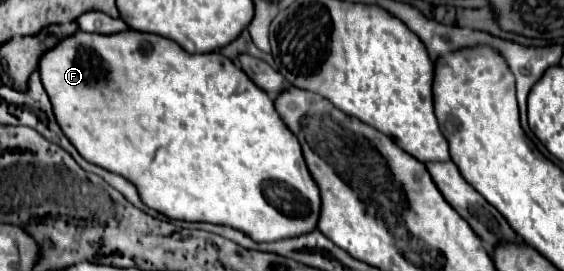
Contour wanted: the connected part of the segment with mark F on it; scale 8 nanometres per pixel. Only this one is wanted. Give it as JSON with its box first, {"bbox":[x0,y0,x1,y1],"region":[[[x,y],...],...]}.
{"bbox":[38,30,320,242],"region":[[[136,30],[120,32],[120,34],[88,34],[88,32],[76,32],[72,38],[66,38],[60,42],[54,50],[48,50],[40,58],[38,66],[42,84],[46,94],[52,100],[54,116],[62,128],[62,132],[68,136],[68,140],[74,144],[74,148],[80,152],[80,156],[92,164],[98,164],[100,168],[106,168],[114,174],[120,174],[128,182],[132,182],[140,194],[140,200],[174,220],[192,220],[192,222],[210,222],[210,224],[222,224],[236,228],[244,232],[248,238],[254,242],[278,242],[278,240],[290,240],[298,238],[302,234],[310,234],[312,230],[318,228],[318,218],[320,218],[320,190],[318,184],[314,182],[302,154],[302,146],[298,138],[288,130],[284,120],[280,118],[274,100],[260,90],[246,74],[242,68],[234,66],[232,60],[222,56],[220,52],[212,54],[188,54],[184,52],[176,42],[162,38],[158,34],[144,34]]]}

